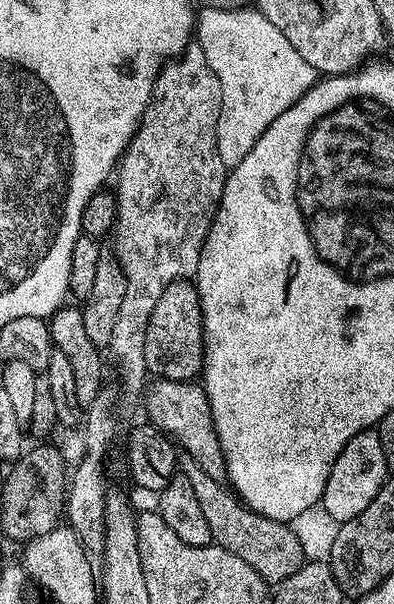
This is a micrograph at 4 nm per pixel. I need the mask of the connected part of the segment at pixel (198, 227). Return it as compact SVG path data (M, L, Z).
M196 45L186 47L182 55L166 62L153 86L151 99L141 118L141 124L133 134L129 148L121 156L117 187L117 225L115 228L115 254L126 275L126 292L123 305L116 314L115 329L112 330L108 354L113 354L117 362L117 371L121 374L121 383L129 391L144 392L147 387L145 369L145 334L147 321L151 321L151 312L155 301L167 285L176 279L189 279L196 276L201 250L205 244L205 234L213 223L217 205L223 197L227 168L219 157L217 144L217 126L221 108L221 86L219 77L207 65L203 49Z

